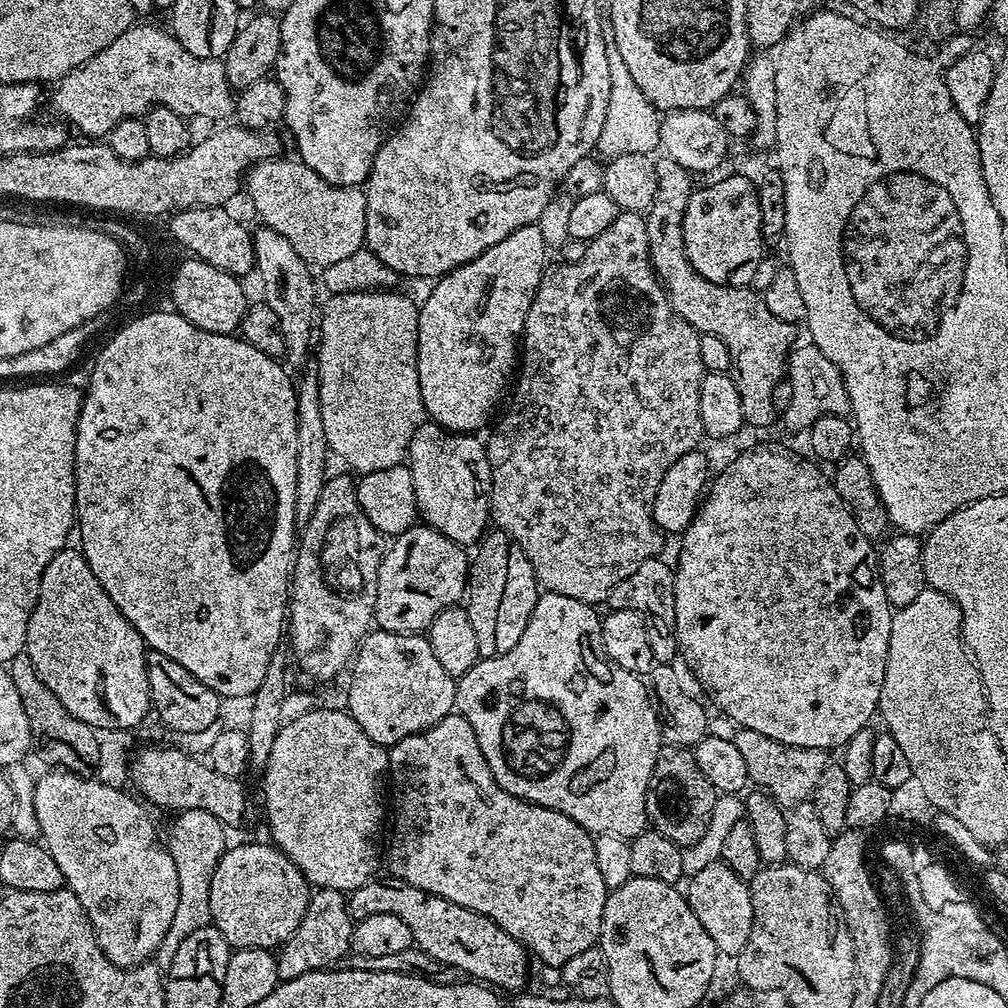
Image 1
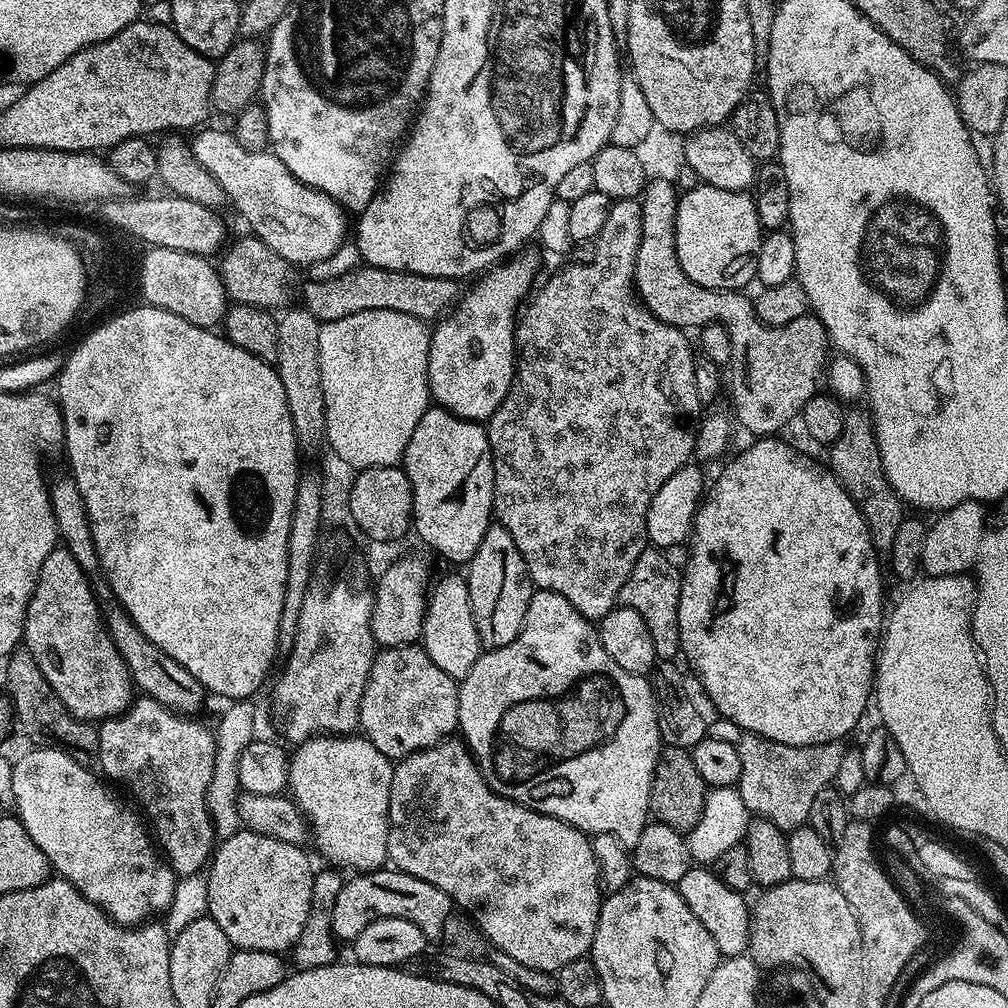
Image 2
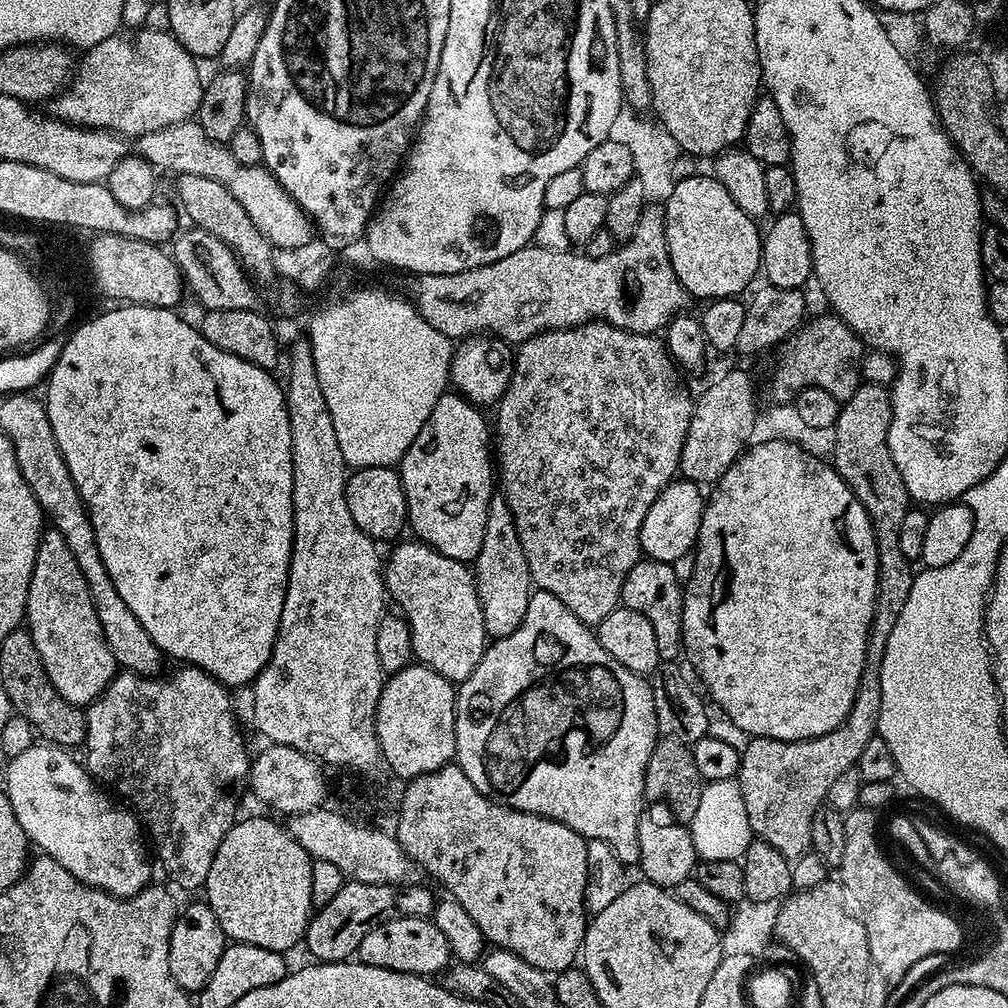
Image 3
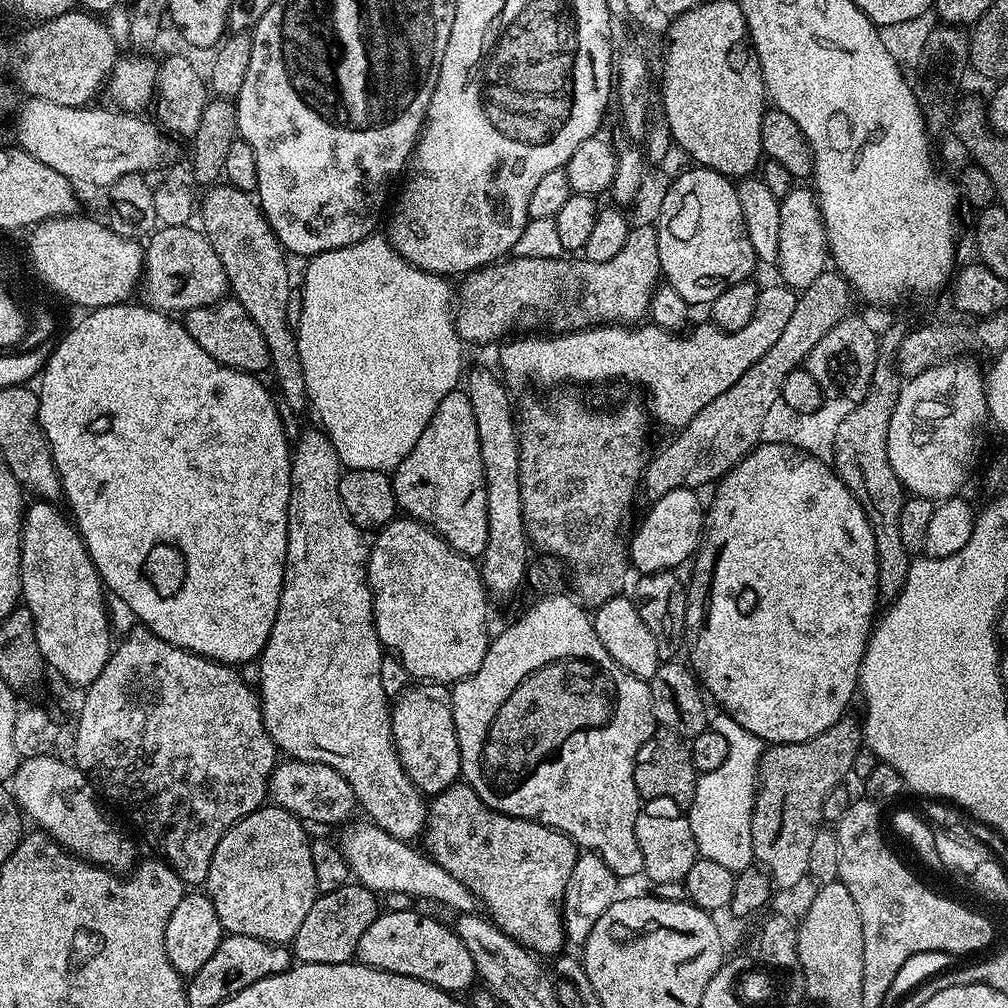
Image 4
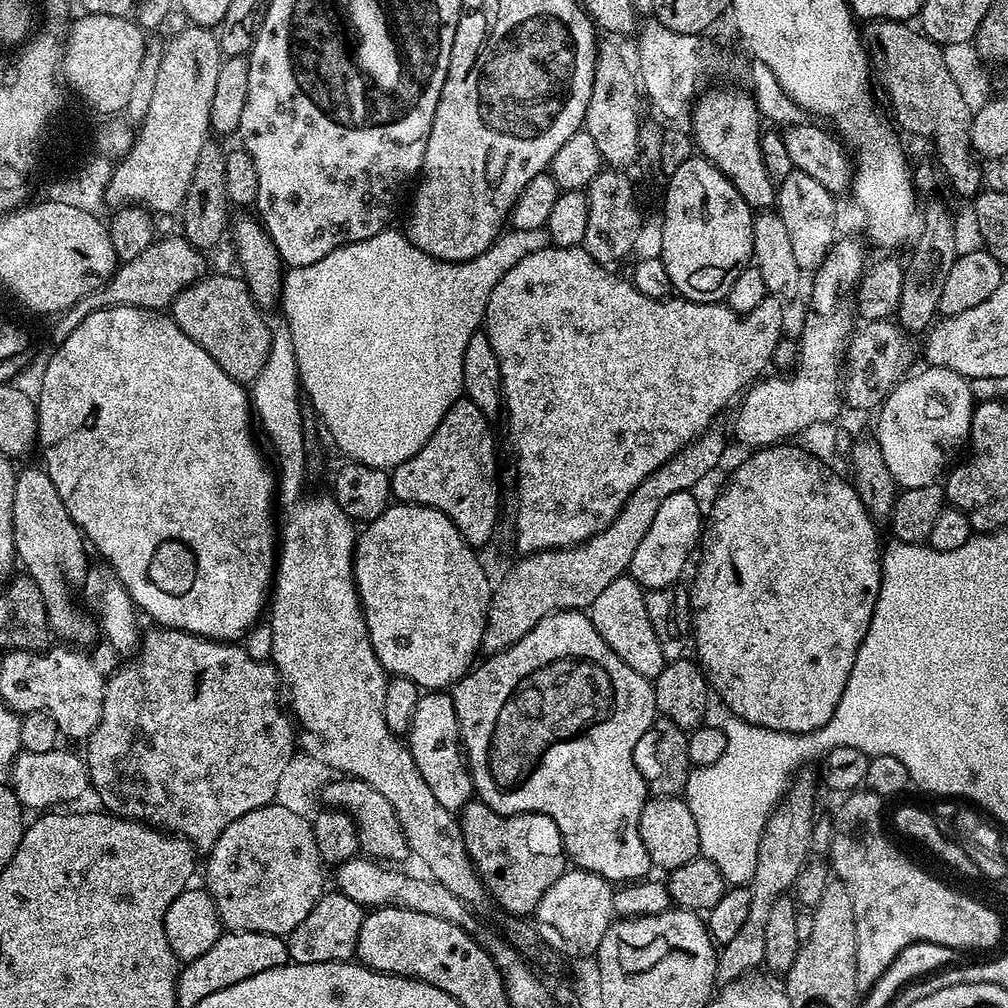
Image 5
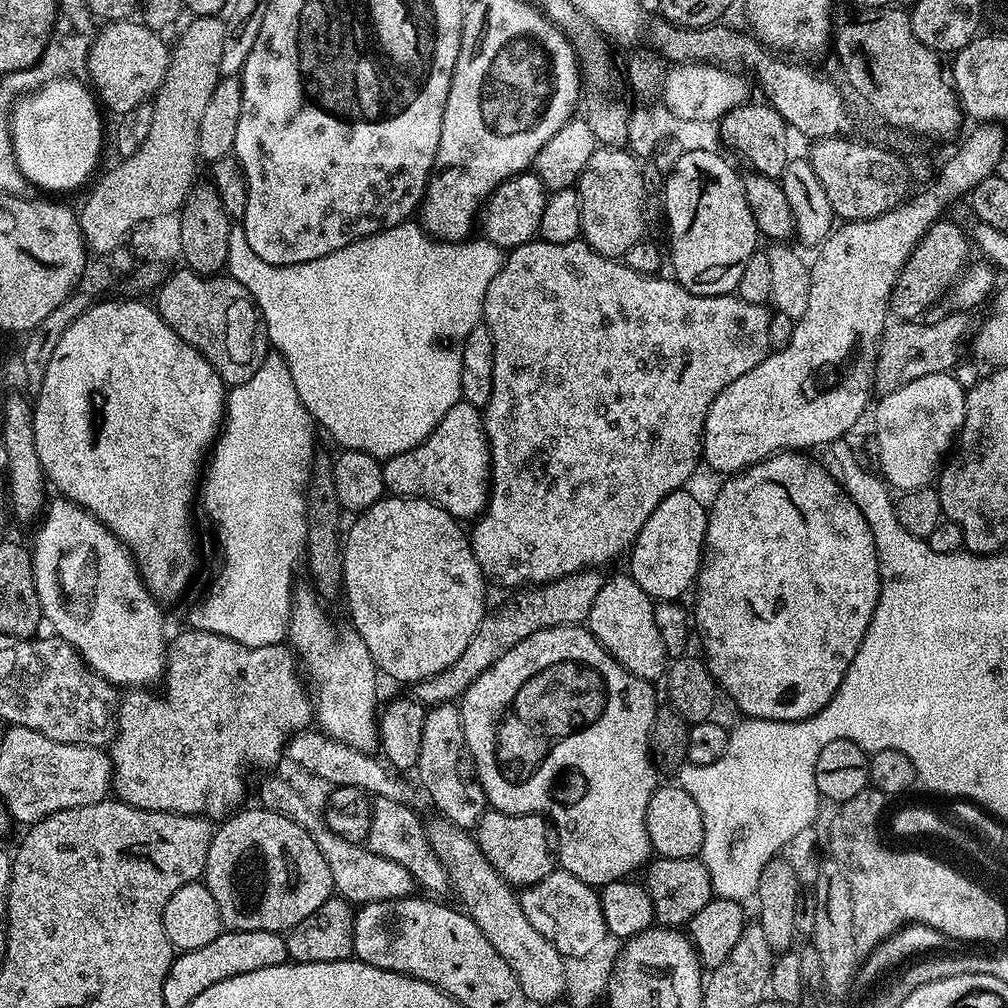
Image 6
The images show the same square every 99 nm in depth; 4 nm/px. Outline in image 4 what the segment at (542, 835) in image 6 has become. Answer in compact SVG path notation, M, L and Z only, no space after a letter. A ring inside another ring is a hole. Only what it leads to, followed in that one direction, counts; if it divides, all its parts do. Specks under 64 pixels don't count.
M457 782L431 797L423 840L427 855L474 893L492 923L507 936L540 958L555 957L565 947L564 895L570 874L574 874L574 862L578 855L578 845L569 836L556 828L539 824L537 820L523 820L520 816L508 816L505 812L494 810L478 798L469 784Z

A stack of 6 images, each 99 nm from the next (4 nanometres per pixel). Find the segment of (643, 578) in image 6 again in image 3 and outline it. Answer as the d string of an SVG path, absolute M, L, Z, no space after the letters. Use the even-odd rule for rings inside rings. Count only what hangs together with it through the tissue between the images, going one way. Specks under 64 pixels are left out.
M677 478L654 498L650 510L646 514L646 522L642 522L640 531L640 551L649 560L657 560L663 564L675 565L684 555L691 553L696 547L698 530L702 522L705 493L701 485L693 480Z

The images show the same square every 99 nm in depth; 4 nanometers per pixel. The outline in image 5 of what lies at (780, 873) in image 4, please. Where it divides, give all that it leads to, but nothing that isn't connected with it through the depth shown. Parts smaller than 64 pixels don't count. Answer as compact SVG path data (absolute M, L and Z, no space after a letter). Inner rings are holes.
M805 774L793 779L784 799L776 805L776 811L769 816L764 833L758 844L758 862L750 881L752 897L750 914L746 922L738 929L738 934L731 942L726 942L716 958L717 981L738 980L755 973L756 967L765 963L769 955L766 950L766 922L770 919L770 909L780 896L785 895L795 885L798 870L808 863L811 853L811 830L816 810L816 788Z

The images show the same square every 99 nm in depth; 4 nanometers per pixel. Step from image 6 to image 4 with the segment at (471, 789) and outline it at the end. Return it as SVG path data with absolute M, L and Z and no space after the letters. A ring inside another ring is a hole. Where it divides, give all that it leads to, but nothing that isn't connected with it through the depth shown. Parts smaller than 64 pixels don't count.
M413 683L391 705L392 737L398 758L418 791L425 797L437 796L461 779L460 747L452 713L452 694L443 684Z

